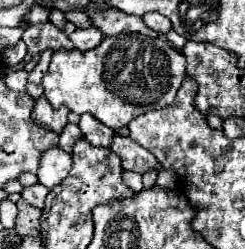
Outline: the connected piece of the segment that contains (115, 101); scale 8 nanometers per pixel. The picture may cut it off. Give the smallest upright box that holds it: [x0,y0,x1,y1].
[41,34,185,130]

